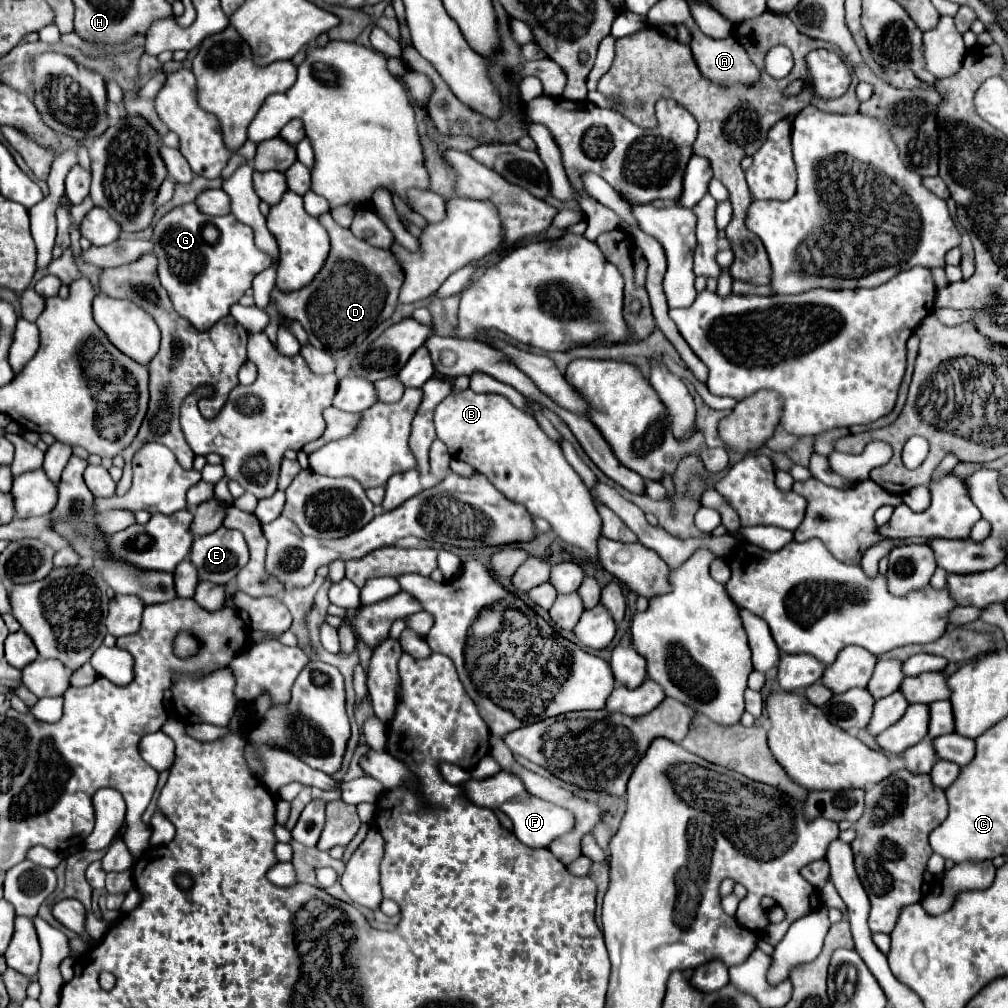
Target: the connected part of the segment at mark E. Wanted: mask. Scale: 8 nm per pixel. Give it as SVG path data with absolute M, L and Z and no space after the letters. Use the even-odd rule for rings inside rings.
M220 527L196 537L188 557L198 567L200 581L226 585L248 563L248 545L240 531Z

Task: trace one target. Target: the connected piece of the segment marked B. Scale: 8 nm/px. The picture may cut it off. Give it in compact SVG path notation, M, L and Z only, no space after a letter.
M452 389L452 393L436 407L434 425L436 425L438 439L446 443L452 457L472 463L472 467L476 467L482 475L486 475L490 483L494 483L494 487L498 487L508 499L522 503L530 515L546 519L562 541L580 547L590 557L592 563L598 561L596 539L600 537L600 515L596 511L592 493L588 491L580 475L564 459L560 445L542 431L542 427L534 417L514 407L504 395L474 393L472 389L464 389L464 391Z

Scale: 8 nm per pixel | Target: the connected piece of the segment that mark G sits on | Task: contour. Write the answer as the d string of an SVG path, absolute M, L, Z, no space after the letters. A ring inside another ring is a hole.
M196 203L176 207L168 215L158 219L154 223L152 243L154 255L158 257L158 275L162 287L168 291L172 303L176 305L176 311L200 331L208 331L218 319L228 315L230 307L238 303L246 289L252 287L252 279L272 265L272 257L256 247L254 231L248 225L236 221L234 215L224 217L206 215L196 207Z

